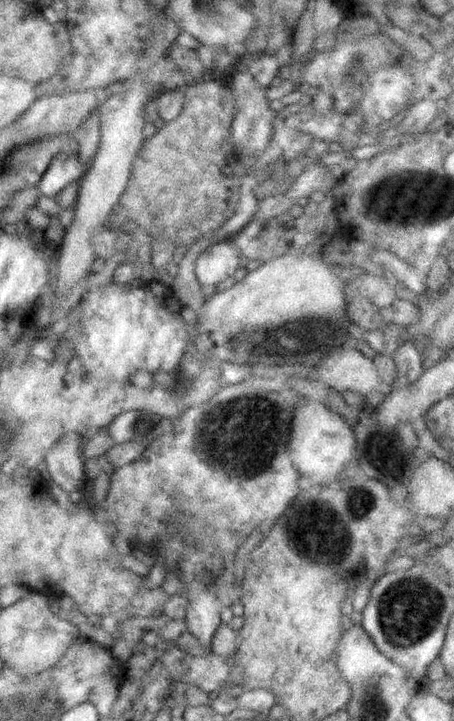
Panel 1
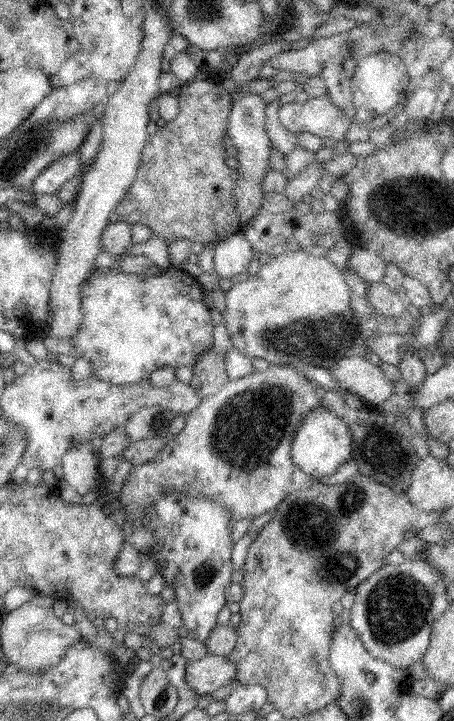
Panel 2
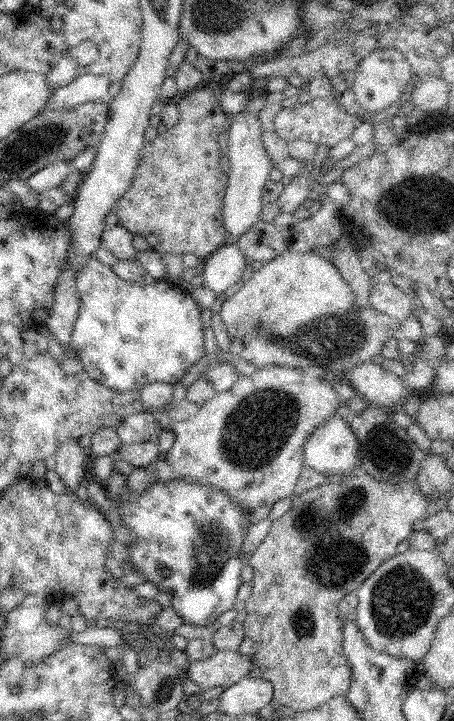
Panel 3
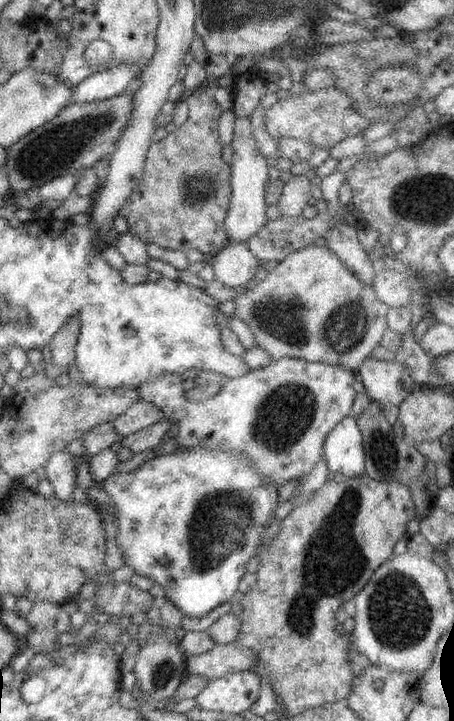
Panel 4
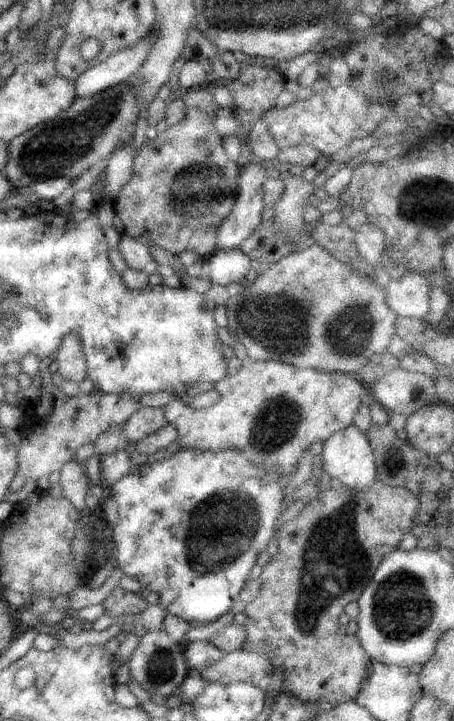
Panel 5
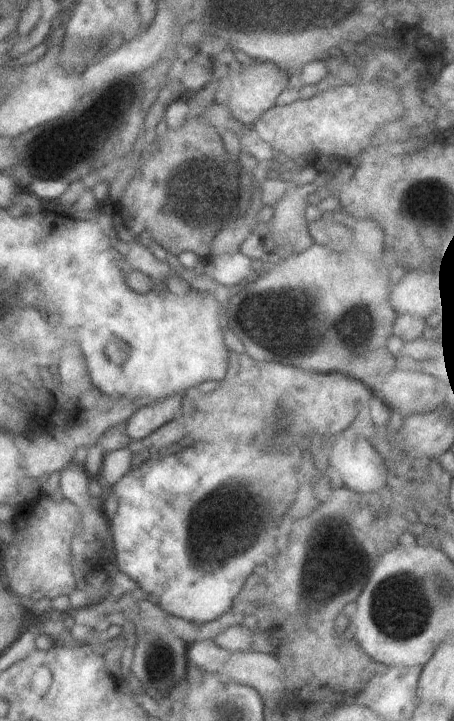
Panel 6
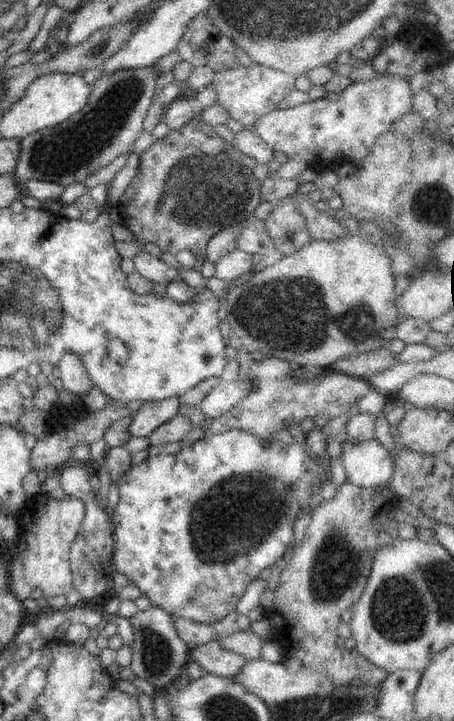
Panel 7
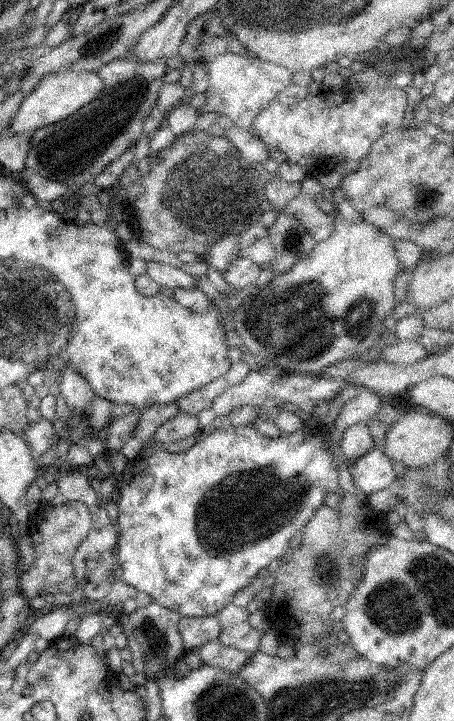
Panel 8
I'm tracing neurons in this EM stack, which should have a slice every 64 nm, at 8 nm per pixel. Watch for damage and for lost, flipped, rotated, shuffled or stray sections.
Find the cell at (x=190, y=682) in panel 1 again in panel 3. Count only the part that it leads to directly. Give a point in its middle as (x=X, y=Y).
(x=222, y=669)

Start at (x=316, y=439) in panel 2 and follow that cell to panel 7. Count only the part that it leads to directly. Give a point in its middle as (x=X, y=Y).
(x=368, y=464)

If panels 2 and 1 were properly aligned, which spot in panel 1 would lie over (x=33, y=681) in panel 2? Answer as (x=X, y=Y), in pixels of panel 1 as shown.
(x=30, y=676)

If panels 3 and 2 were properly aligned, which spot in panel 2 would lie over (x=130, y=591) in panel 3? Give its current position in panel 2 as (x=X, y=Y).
(x=135, y=588)

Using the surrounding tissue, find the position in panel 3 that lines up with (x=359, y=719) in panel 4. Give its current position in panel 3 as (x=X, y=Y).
(x=362, y=711)

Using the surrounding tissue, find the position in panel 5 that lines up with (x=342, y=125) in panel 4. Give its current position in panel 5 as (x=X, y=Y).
(x=346, y=125)

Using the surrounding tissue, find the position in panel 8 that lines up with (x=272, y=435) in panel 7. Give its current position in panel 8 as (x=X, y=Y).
(x=273, y=440)

